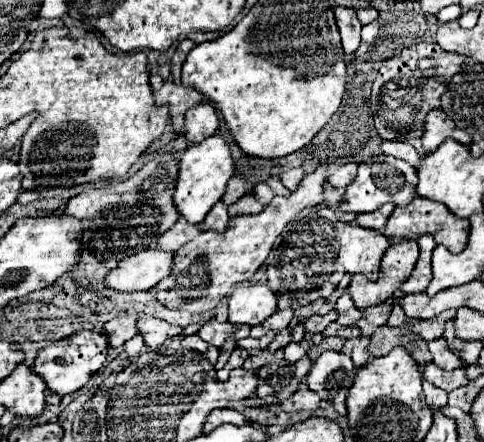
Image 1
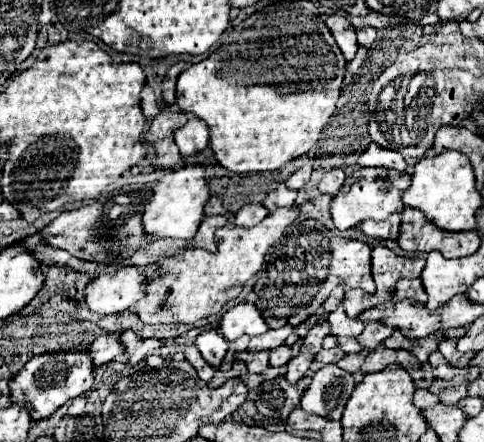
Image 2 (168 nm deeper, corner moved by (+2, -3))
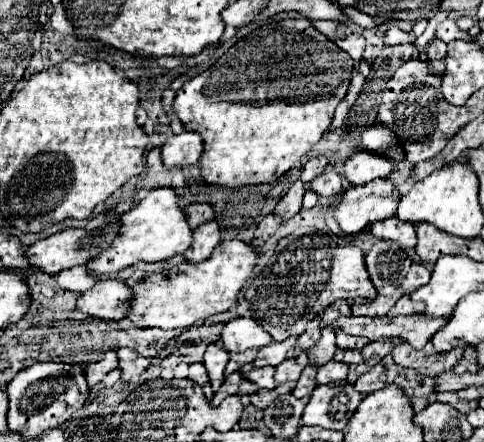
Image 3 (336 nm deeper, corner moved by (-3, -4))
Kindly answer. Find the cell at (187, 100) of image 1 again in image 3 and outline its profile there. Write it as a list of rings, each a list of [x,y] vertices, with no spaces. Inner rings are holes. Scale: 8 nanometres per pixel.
[[[152,149],[148,153],[148,171],[136,183],[136,189],[158,189],[158,187],[172,187],[178,197],[184,193],[184,173],[182,169],[164,169],[160,149]]]

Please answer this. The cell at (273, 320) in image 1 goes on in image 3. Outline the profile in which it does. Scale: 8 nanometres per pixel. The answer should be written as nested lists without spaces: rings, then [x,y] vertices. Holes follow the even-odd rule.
[[[288,337],[286,341],[272,341],[270,345],[266,345],[264,349],[260,349],[258,351],[258,357],[256,357],[256,361],[252,363],[256,369],[258,367],[266,367],[266,365],[272,365],[272,367],[276,367],[276,365],[280,365],[284,359],[286,359],[286,355],[288,355],[288,351],[292,349],[296,345],[296,337]]]

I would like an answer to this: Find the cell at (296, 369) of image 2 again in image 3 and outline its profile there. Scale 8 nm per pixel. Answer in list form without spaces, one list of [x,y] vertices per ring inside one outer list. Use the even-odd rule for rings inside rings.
[[[308,365],[308,367],[302,371],[302,377],[300,377],[296,389],[292,391],[292,395],[294,395],[296,399],[302,399],[302,397],[310,395],[310,393],[316,389],[316,379],[314,379],[314,377],[316,377],[316,369],[314,369],[312,365]]]

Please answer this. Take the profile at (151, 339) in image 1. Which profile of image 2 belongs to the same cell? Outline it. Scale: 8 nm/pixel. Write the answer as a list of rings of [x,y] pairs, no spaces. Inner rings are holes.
[[[125,330],[121,334],[121,340],[123,340],[123,344],[129,352],[129,364],[137,364],[145,356],[157,354],[159,348],[163,346],[163,340],[159,340],[159,338],[141,338],[133,330]]]

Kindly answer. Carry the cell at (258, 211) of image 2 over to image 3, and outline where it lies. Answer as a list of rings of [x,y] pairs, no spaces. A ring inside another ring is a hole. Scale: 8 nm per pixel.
[[[266,215],[266,217],[260,221],[258,229],[256,229],[256,237],[270,237],[270,235],[274,235],[276,229],[280,227],[280,223],[282,223],[280,217],[276,217],[276,215]]]

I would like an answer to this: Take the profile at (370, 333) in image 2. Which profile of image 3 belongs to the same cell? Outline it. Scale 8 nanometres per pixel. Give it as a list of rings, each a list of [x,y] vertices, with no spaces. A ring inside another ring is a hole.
[[[384,339],[384,341],[374,341],[374,343],[368,343],[364,349],[362,349],[362,357],[364,359],[370,359],[372,355],[380,355],[380,357],[386,357],[392,353],[392,349],[396,347],[396,339]]]

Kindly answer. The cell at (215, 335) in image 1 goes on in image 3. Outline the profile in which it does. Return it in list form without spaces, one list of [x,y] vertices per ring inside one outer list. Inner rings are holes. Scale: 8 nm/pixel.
[[[212,343],[206,349],[204,355],[204,365],[208,369],[210,375],[210,385],[214,391],[218,391],[218,387],[224,383],[224,367],[228,363],[228,353],[224,353],[224,349],[220,349],[220,343]]]

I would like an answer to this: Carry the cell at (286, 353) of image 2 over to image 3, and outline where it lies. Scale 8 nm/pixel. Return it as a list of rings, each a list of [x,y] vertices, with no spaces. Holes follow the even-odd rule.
[[[286,359],[282,365],[276,367],[274,379],[276,379],[278,385],[280,385],[280,383],[286,383],[286,381],[298,381],[302,369],[304,369],[304,367],[302,367],[296,359]]]

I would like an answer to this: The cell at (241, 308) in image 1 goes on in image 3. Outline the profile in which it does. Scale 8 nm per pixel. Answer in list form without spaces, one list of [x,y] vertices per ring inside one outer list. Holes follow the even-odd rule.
[[[250,317],[230,319],[222,329],[222,345],[226,351],[248,351],[268,345],[272,337]]]

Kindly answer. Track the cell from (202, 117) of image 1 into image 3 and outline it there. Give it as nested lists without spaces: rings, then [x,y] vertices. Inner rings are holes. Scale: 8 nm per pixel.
[[[184,131],[180,135],[170,135],[168,141],[162,145],[162,161],[168,169],[196,165],[200,161],[202,149],[204,147],[202,147],[200,135],[196,133]]]

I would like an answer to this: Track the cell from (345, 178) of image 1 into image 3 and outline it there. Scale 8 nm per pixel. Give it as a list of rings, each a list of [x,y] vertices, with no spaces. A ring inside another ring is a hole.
[[[322,173],[308,183],[308,189],[314,191],[316,195],[322,195],[322,197],[338,195],[342,189],[342,177],[338,173]]]

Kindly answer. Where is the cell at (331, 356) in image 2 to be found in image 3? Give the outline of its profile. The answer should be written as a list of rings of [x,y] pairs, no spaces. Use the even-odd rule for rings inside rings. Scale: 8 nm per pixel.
[[[328,361],[326,365],[322,365],[322,367],[318,369],[316,381],[318,381],[318,385],[330,385],[330,383],[346,383],[346,375],[348,375],[348,365],[346,365],[346,363]]]

